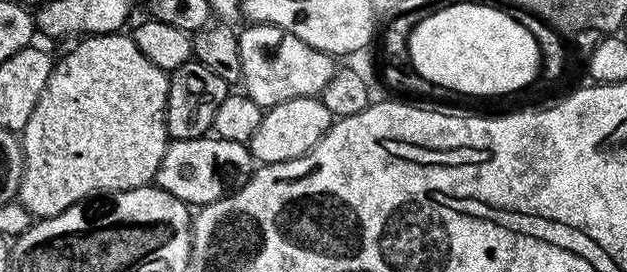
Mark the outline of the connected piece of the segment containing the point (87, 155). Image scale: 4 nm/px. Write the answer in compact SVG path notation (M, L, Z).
M123 33L113 35L96 35L94 37L84 38L82 41L76 42L71 52L62 60L61 58L55 64L55 72L51 74L51 79L47 83L47 88L42 97L37 101L37 105L33 109L33 113L29 117L29 121L25 125L25 129L21 133L21 146L23 149L23 158L25 166L23 169L23 182L19 185L18 202L27 210L28 214L36 220L57 218L58 215L65 213L71 206L86 204L87 199L91 199L94 195L114 196L121 191L127 191L127 183L131 183L131 155L139 155L139 139L151 139L151 135L160 138L161 135L161 116L167 110L167 94L170 92L170 78L167 75L159 79L164 73L160 67L156 67L152 63L147 67L149 60L145 63L139 63L139 57L142 51L139 50L139 44L134 43L134 38L128 37Z

